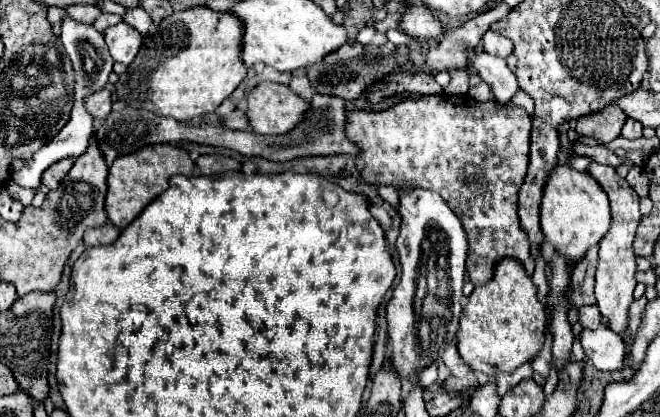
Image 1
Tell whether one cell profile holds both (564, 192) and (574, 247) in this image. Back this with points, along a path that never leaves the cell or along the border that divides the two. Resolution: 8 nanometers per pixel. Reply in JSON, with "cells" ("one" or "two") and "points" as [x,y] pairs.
{"cells":"one","points":[[580,241]]}

